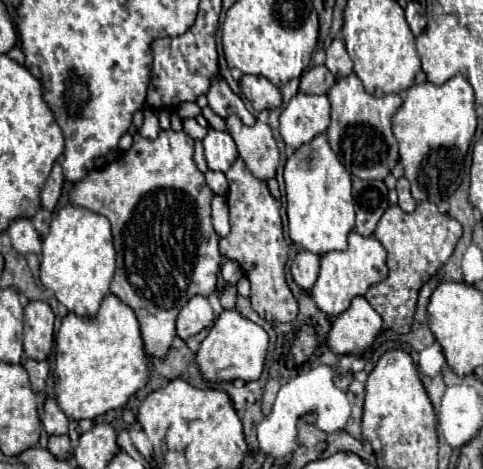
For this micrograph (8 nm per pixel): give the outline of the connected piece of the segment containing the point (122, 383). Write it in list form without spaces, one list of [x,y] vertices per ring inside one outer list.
[[[106,295],[100,311],[94,319],[82,319],[74,313],[68,313],[62,319],[60,331],[56,335],[56,401],[68,419],[96,419],[106,411],[122,407],[130,395],[142,389],[148,381],[148,357],[144,353],[140,327],[134,317],[134,311],[124,305],[118,297]]]

